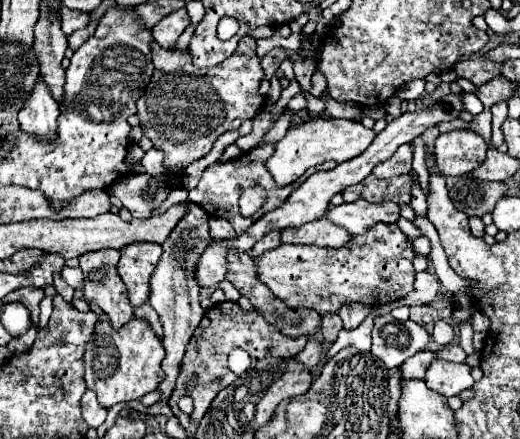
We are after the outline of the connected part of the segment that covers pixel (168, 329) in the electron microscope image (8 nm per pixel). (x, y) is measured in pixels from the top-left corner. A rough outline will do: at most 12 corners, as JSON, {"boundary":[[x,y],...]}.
{"boundary":[[190,201],[174,227],[148,301],[164,327],[170,399],[186,345],[204,317],[194,279],[210,217]]}

